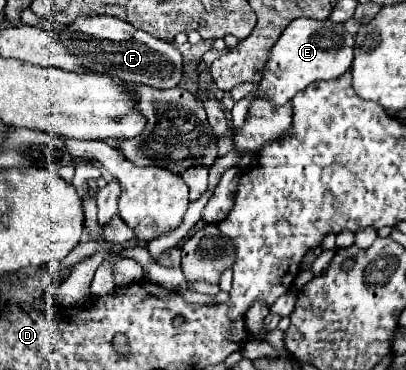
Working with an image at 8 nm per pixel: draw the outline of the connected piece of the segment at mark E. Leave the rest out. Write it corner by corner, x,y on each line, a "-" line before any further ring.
297,18
293,20
285,32
281,34
281,38
277,40
277,44
271,50
271,58
269,64
265,68
265,74
261,78
261,86
257,92
257,96
265,96
267,100
275,102
275,104
285,104
289,102
297,92
305,90
311,82
317,80
333,80
337,76
341,76
343,72
347,72
347,68
351,68
353,62
353,36
343,28
343,24
335,24
331,20
313,20
313,18

